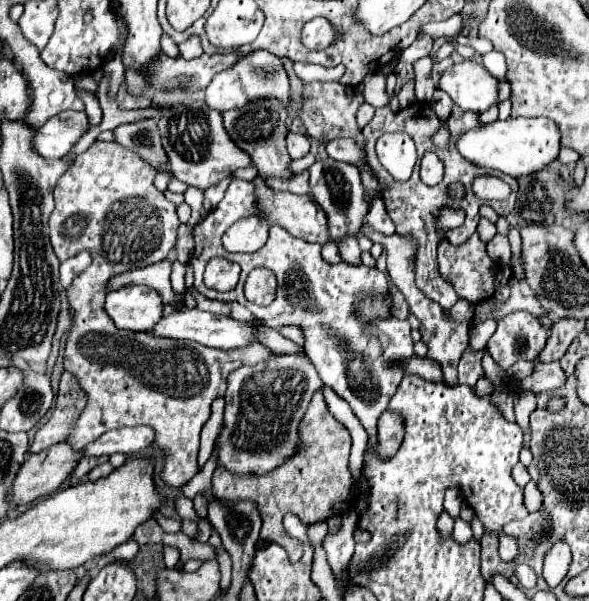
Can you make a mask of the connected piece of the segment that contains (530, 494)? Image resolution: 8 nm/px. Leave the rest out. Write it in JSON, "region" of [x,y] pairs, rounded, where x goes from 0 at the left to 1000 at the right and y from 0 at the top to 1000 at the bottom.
{"region":[[[898,800],[895,807],[891,807],[891,840],[895,840],[895,850],[915,850],[919,847],[919,840],[922,840],[922,827],[919,827],[919,820],[915,820],[915,814],[908,810],[908,804],[905,800]]]}

